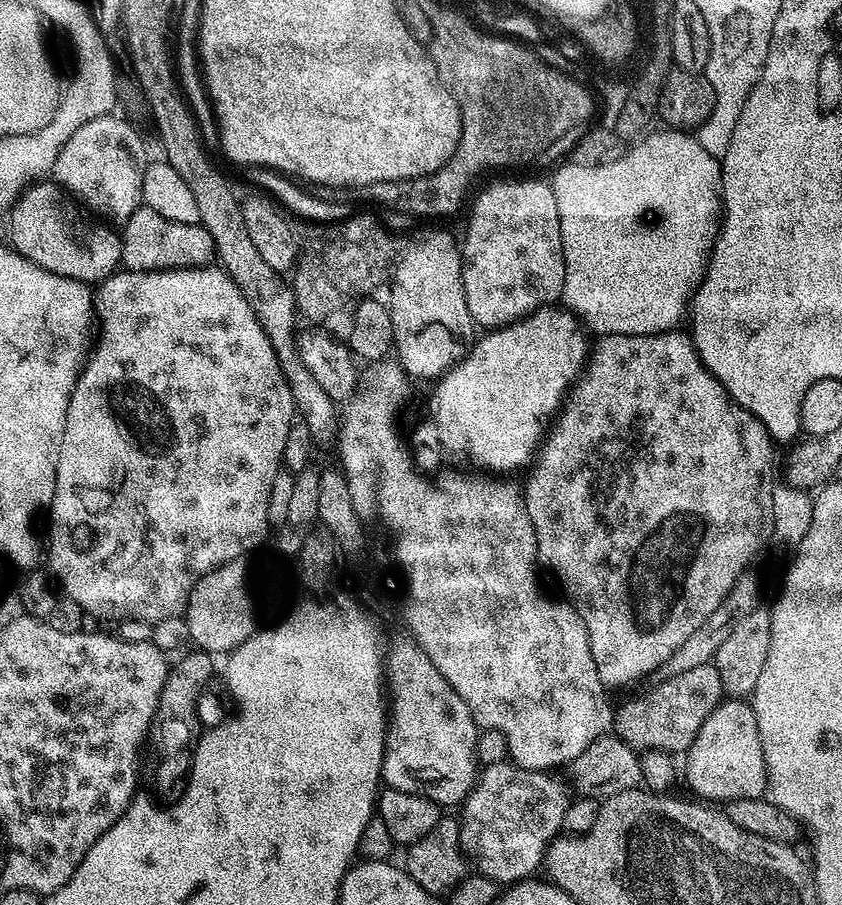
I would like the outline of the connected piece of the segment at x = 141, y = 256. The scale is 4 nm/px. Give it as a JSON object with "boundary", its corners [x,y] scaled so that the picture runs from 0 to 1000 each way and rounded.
{"boundary":[[[164,229],[141,257],[143,291],[153,301],[194,301],[201,296],[241,296],[253,286],[253,267],[241,248],[202,245],[183,232]]]}

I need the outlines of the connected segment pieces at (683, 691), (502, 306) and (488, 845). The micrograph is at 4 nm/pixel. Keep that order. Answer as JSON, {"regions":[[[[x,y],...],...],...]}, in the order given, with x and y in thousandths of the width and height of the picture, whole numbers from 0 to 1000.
{"regions":[[[[849,733],[815,740],[815,745],[785,751],[778,758],[780,760],[746,775],[729,789],[730,812],[757,829],[780,827],[799,833],[816,832],[824,815],[829,815],[829,807],[834,807],[838,793],[843,793],[846,786],[862,769]]],[[[613,199],[609,203],[584,203],[561,225],[556,253],[549,261],[551,324],[562,355],[571,364],[588,365],[621,354],[640,340],[656,338],[670,326],[672,290],[663,241],[663,223],[654,202]]],[[[612,842],[578,845],[567,856],[565,867],[549,890],[551,903],[546,902],[544,907],[546,934],[561,950],[565,949],[569,967],[580,968],[594,979],[607,979],[628,971],[635,965],[632,962],[647,954],[652,933],[666,923],[677,887],[676,867],[671,866],[654,852],[619,849]]]]}

